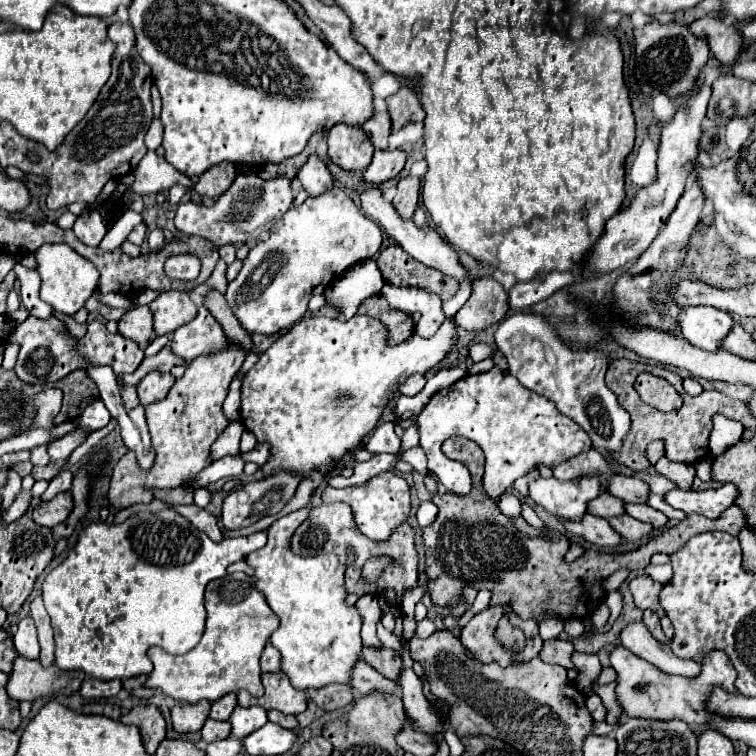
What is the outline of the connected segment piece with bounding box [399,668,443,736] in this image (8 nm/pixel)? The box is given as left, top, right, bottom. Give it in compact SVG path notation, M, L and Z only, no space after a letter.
M401 668L399 672L399 686L405 712L415 728L421 728L425 734L433 736L435 732L443 732L443 724L435 708L423 694L423 682L411 668Z

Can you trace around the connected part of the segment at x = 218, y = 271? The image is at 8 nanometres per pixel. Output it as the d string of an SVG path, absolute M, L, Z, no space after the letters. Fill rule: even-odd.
M219 259L208 280L194 288L193 291L205 295L209 290L215 289L224 294L228 284L226 279L227 267L227 264L222 259Z

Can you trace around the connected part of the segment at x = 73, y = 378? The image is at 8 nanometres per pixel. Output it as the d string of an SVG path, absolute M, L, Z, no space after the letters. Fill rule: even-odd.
M83 370L71 372L67 378L59 380L53 386L63 390L63 408L57 414L55 424L79 418L83 414L85 406L99 398L99 390L97 390L95 382Z

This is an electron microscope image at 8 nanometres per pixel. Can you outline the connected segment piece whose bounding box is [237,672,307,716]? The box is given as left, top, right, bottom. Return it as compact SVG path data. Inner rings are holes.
M285 672L263 674L265 694L261 698L253 698L247 690L241 690L237 696L239 706L261 706L265 710L279 710L283 714L301 714L307 708L305 694L291 686L291 680Z

